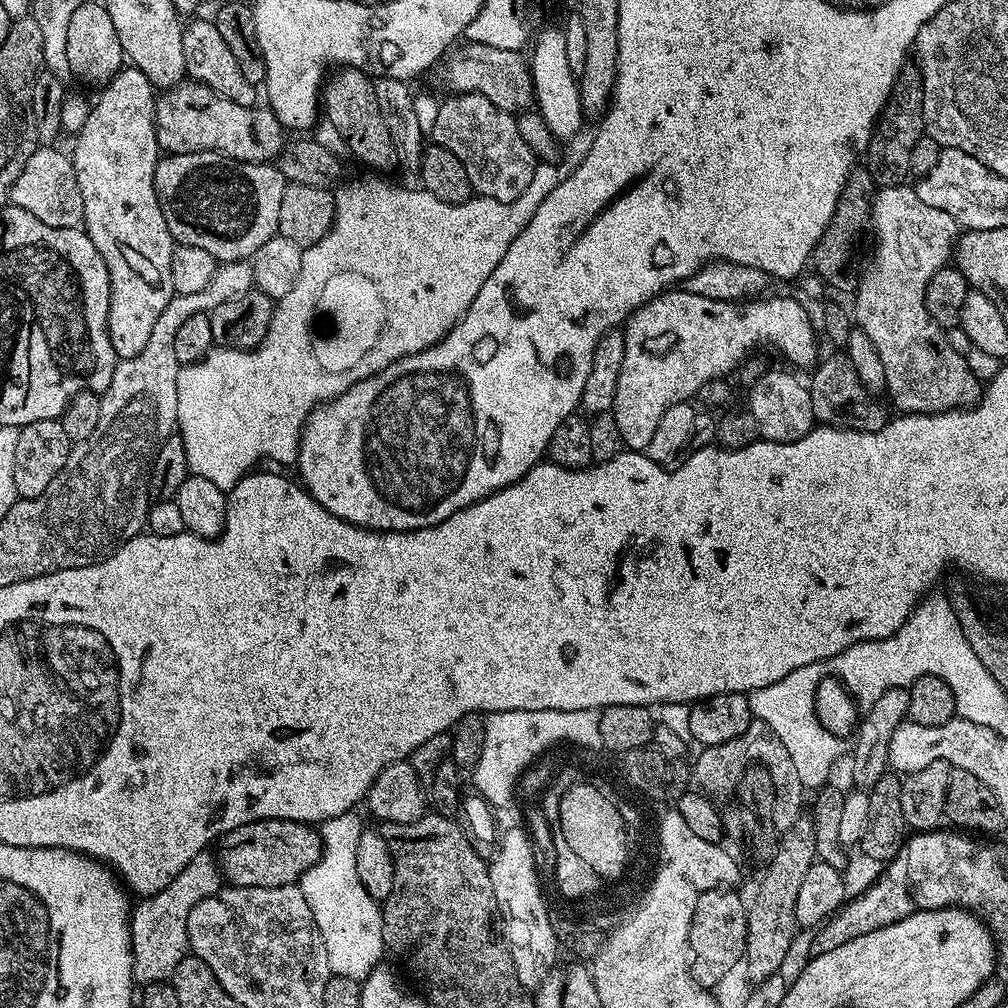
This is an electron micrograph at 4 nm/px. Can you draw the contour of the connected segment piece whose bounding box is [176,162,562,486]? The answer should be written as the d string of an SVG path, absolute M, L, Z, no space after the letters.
M552 162L537 163L534 178L530 178L530 186L522 190L518 198L510 202L498 202L494 198L477 195L475 198L464 201L458 205L442 202L434 194L425 191L423 187L391 188L384 180L352 180L349 184L341 183L335 189L336 221L332 228L317 244L309 244L302 251L302 270L298 274L298 282L294 282L294 290L286 294L281 300L275 301L272 309L270 330L264 341L256 348L243 352L237 348L213 347L201 360L181 367L178 374L178 414L176 415L176 428L178 435L186 446L186 462L191 475L201 475L210 478L210 482L221 486L235 485L237 479L245 475L259 460L273 460L276 464L295 465L296 455L300 453L300 437L304 430L304 422L308 419L312 409L321 402L333 400L350 390L358 382L370 378L375 372L380 372L386 366L406 358L410 354L418 354L430 346L437 344L447 336L449 330L456 325L470 310L470 302L478 298L478 290L482 290L482 282L494 274L494 266L502 262L506 250L510 250L510 242L522 234L526 222L534 218L534 210L542 206L542 198L554 190L562 179L562 172L556 169Z

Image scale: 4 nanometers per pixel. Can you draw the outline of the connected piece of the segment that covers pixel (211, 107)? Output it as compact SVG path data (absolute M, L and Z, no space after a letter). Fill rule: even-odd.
M181 82L167 89L162 110L156 113L156 140L165 153L218 152L241 164L267 164L279 157L286 143L286 129L267 106L238 106L230 98L220 96L204 84Z

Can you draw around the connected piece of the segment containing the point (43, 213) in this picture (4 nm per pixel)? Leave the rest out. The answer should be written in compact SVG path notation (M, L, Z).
M40 146L26 162L22 174L12 187L11 203L22 210L30 210L38 222L55 228L80 228L84 222L82 190L78 190L78 178L67 151L59 152L56 146Z

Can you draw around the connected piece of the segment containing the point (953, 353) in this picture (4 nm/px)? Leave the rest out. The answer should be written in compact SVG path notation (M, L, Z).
M904 184L884 186L877 191L876 197L876 228L879 229L880 248L876 254L875 263L872 263L871 271L864 277L864 285L860 291L860 302L854 306L854 320L859 328L870 337L870 342L874 342L874 347L878 350L878 358L882 358L882 370L886 370L884 388L886 392L892 395L893 401L891 400L891 403L893 405L896 403L900 407L899 411L904 414L913 412L946 412L949 408L971 406L980 398L982 391L981 381L977 380L976 375L970 370L966 357L958 354L958 350L954 350L954 346L950 346L947 331L938 327L926 310L926 286L930 286L930 278L934 278L934 274L938 274L938 270L945 267L954 256L954 249L958 239L956 219L950 214L946 214L946 210L934 210L934 206L926 206L926 202L922 202L922 198L918 198L916 189L912 186L905 186Z

